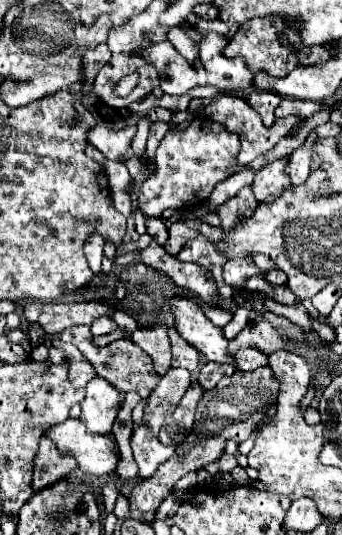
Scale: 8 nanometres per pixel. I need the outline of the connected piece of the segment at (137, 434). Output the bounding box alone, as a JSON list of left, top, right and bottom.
[132,421,176,479]

